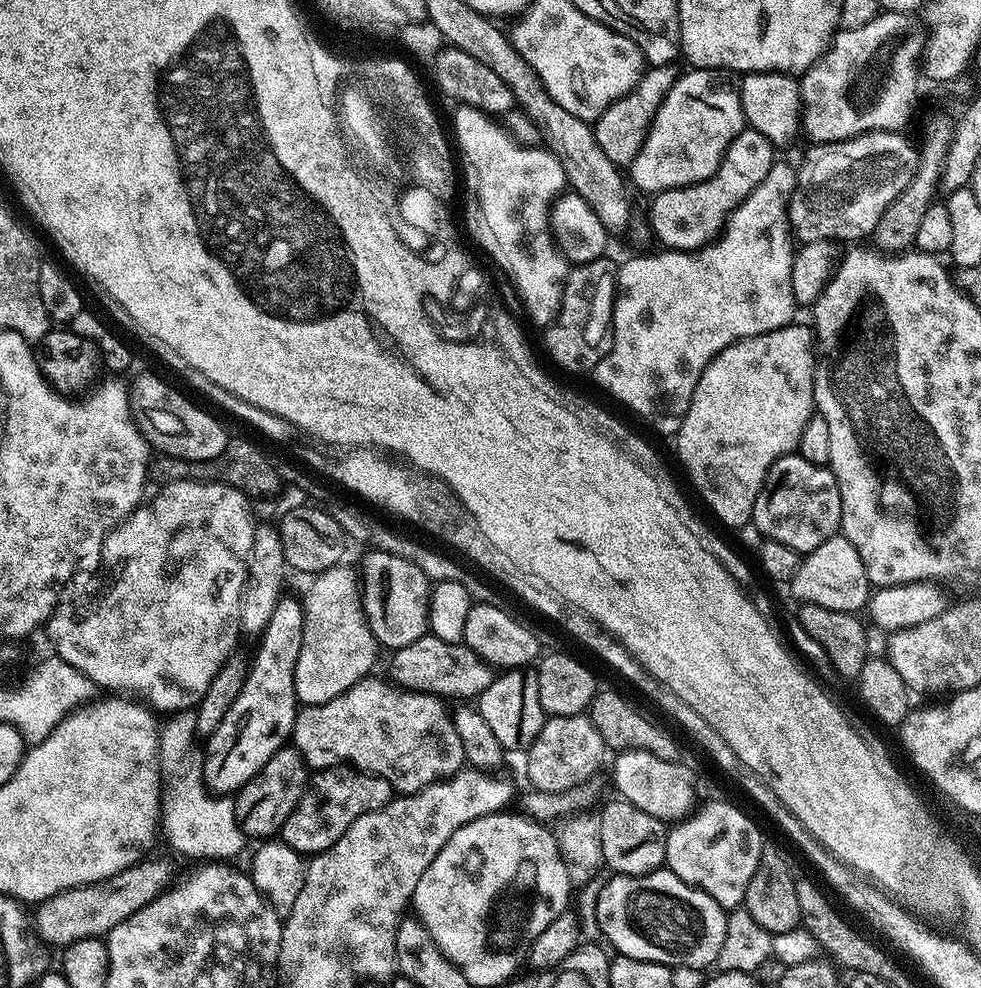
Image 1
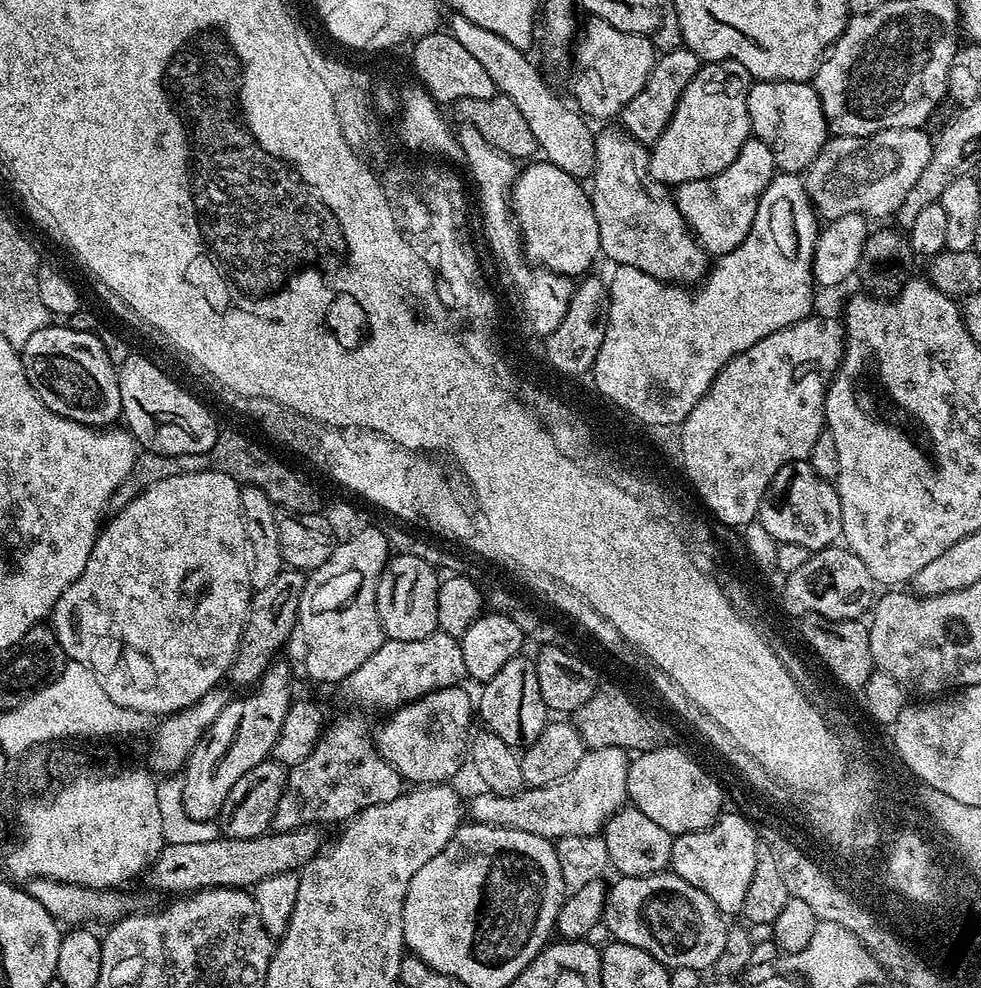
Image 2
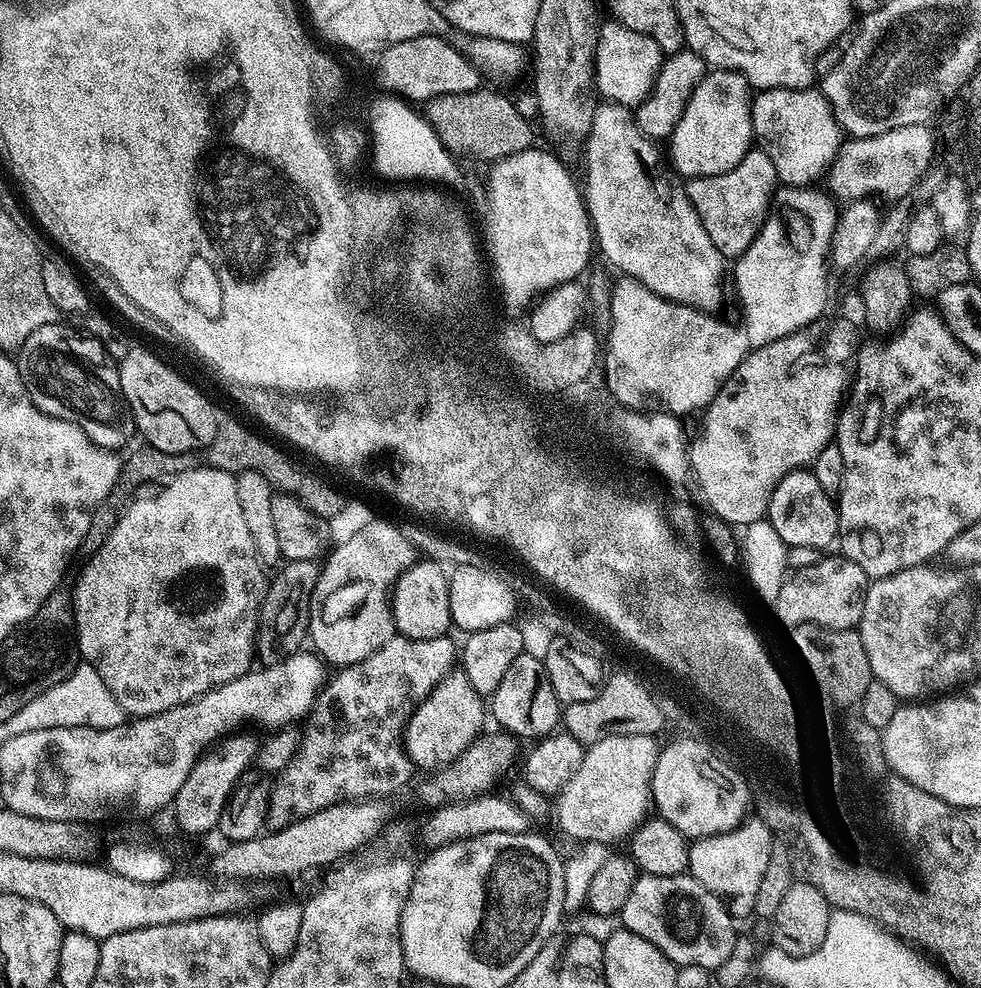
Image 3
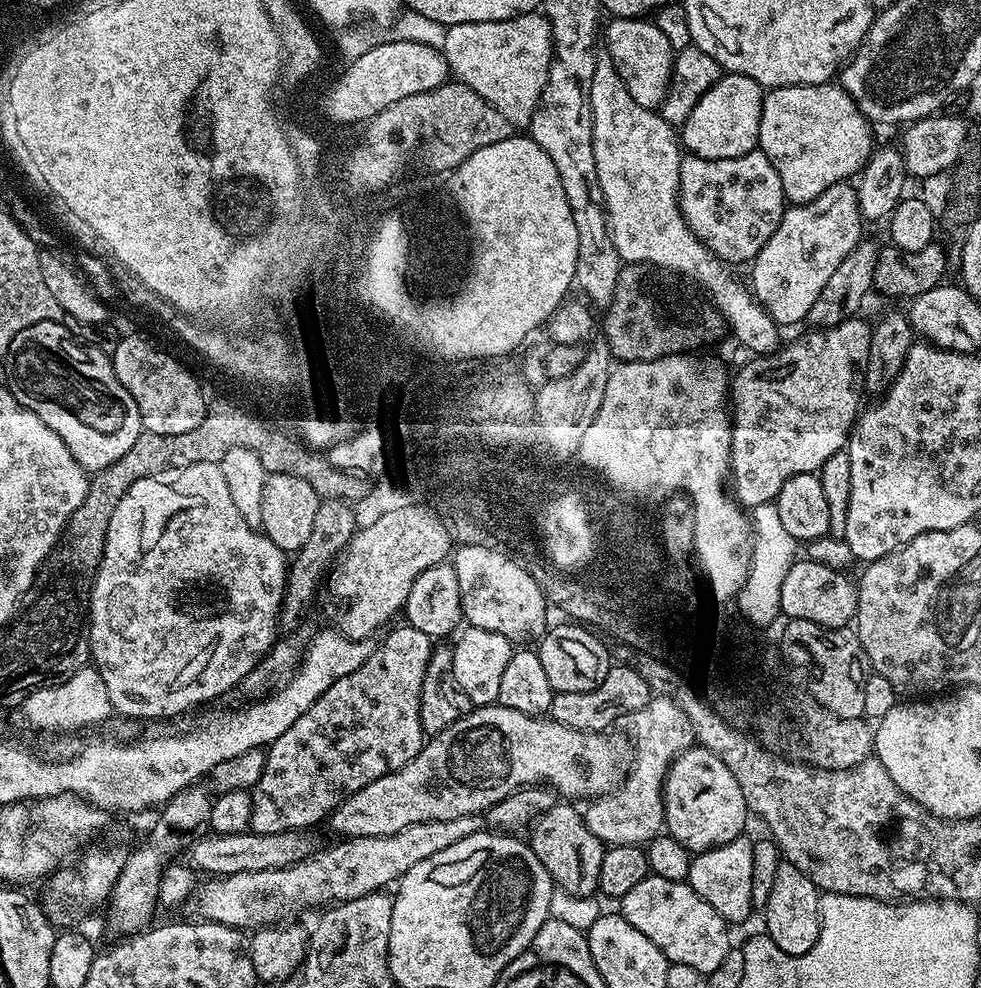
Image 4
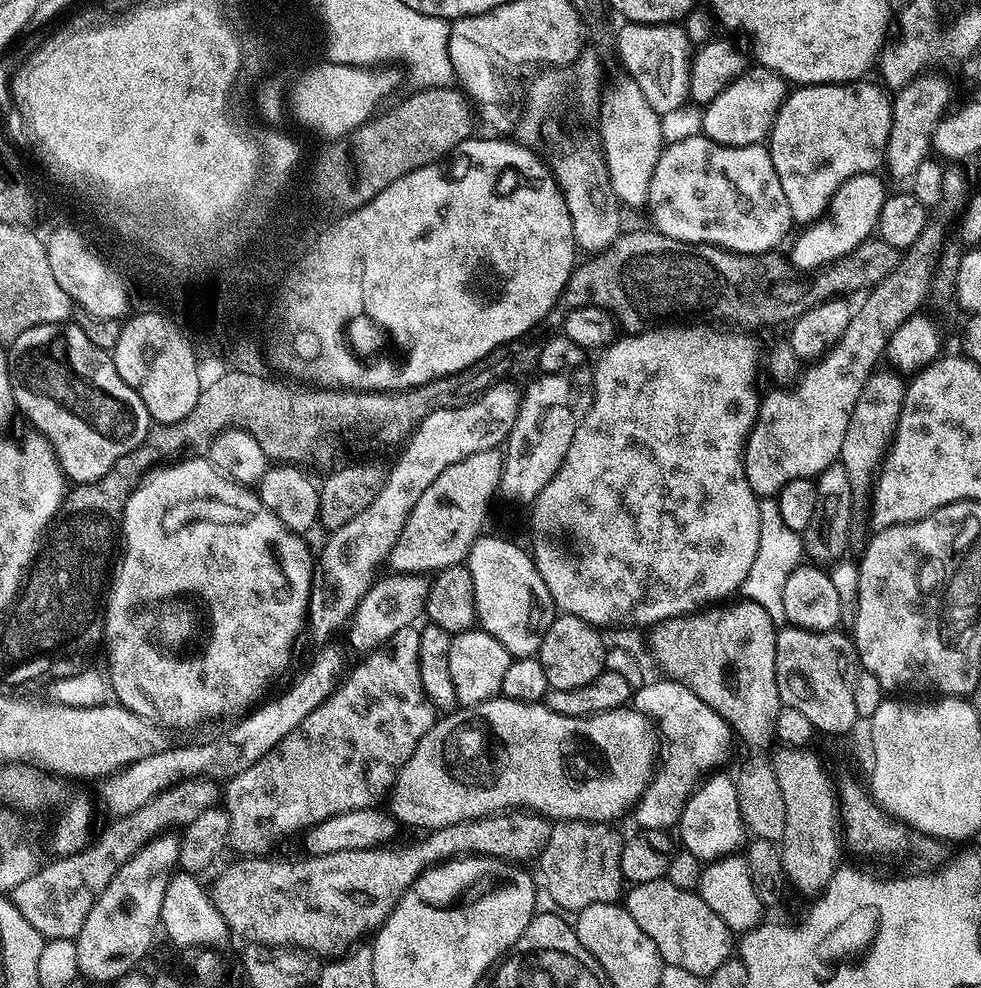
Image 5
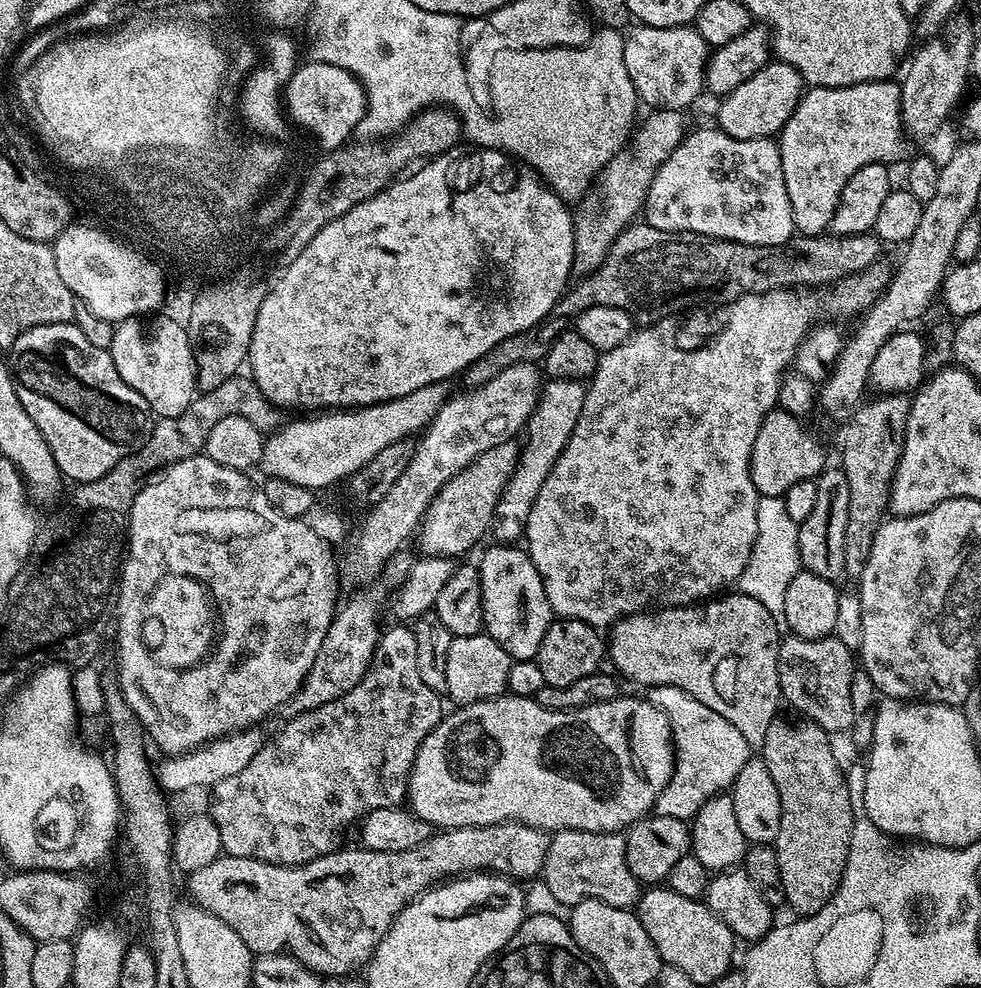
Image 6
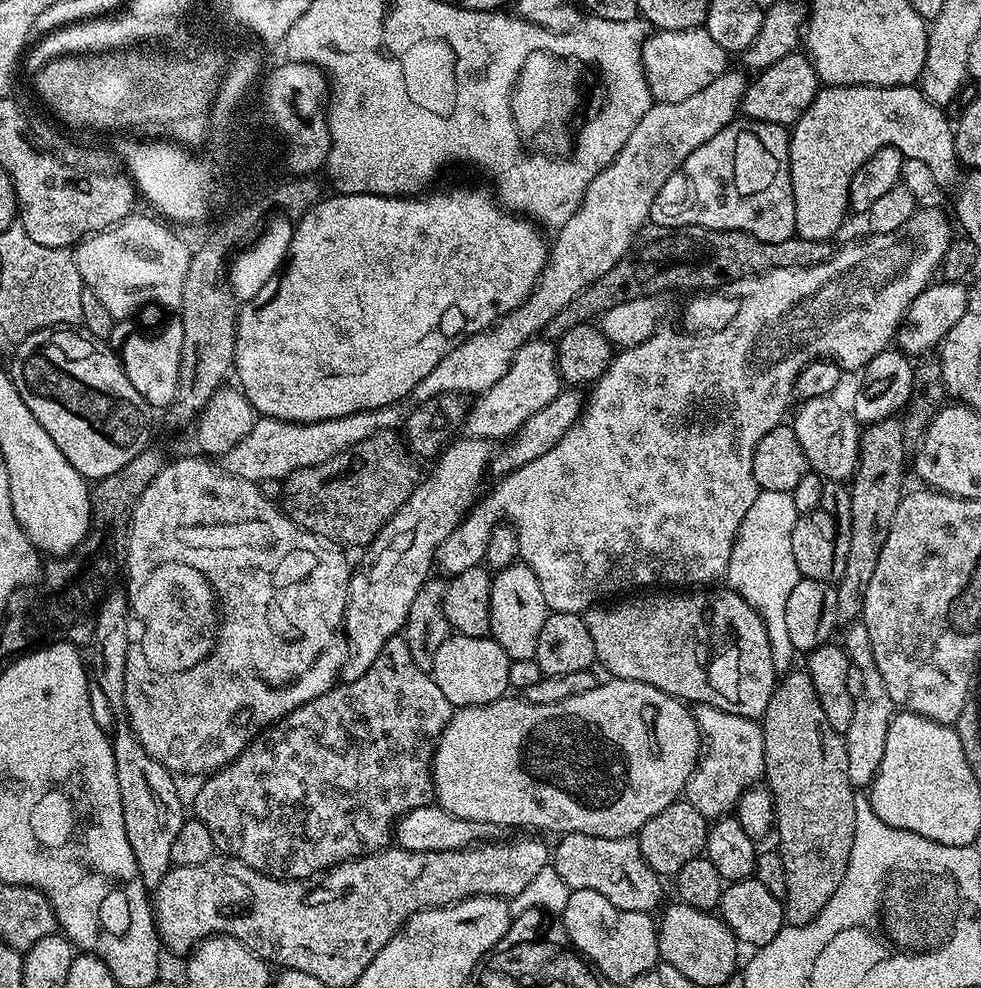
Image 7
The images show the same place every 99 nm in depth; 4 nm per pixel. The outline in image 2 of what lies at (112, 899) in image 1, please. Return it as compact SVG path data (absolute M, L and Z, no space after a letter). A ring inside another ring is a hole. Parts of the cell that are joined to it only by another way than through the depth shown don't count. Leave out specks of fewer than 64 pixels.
M316 826L295 828L290 832L272 832L258 838L229 840L217 838L208 842L165 843L156 861L146 870L148 884L156 892L191 894L204 888L255 889L258 882L274 874L299 870L320 855L321 829Z

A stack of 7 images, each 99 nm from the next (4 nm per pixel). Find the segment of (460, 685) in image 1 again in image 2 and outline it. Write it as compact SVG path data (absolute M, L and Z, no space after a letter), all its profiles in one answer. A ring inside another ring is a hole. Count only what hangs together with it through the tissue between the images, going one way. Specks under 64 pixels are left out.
M438 630L426 638L418 638L418 642L385 639L384 644L348 676L346 687L349 698L358 707L368 712L391 714L440 688L455 688L463 681L460 679L467 676L459 639Z

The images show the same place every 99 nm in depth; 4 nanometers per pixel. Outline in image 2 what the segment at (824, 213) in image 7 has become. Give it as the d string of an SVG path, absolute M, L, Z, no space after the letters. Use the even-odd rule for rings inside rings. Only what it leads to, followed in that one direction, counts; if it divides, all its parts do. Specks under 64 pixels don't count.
M756 80L748 92L746 106L750 110L752 136L766 142L779 171L807 172L814 158L824 149L824 143L830 139L820 99L811 83Z

